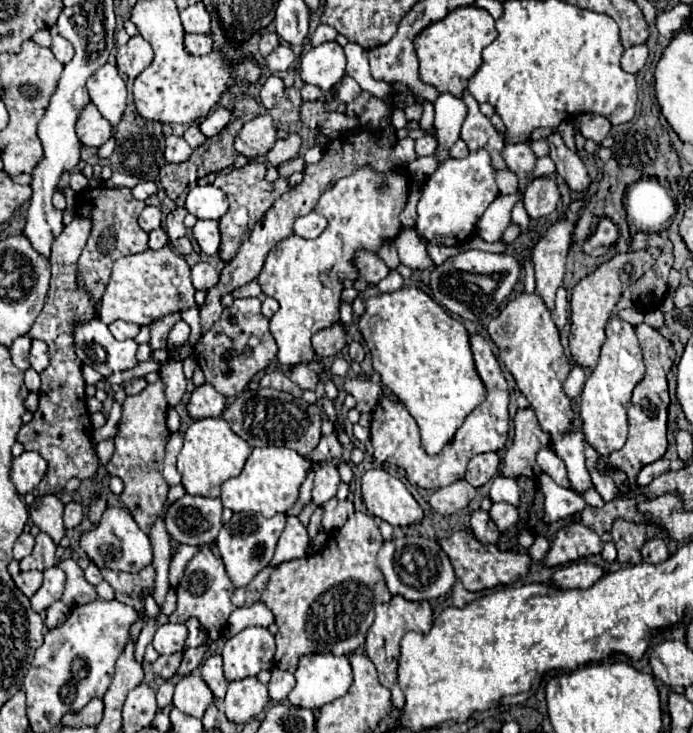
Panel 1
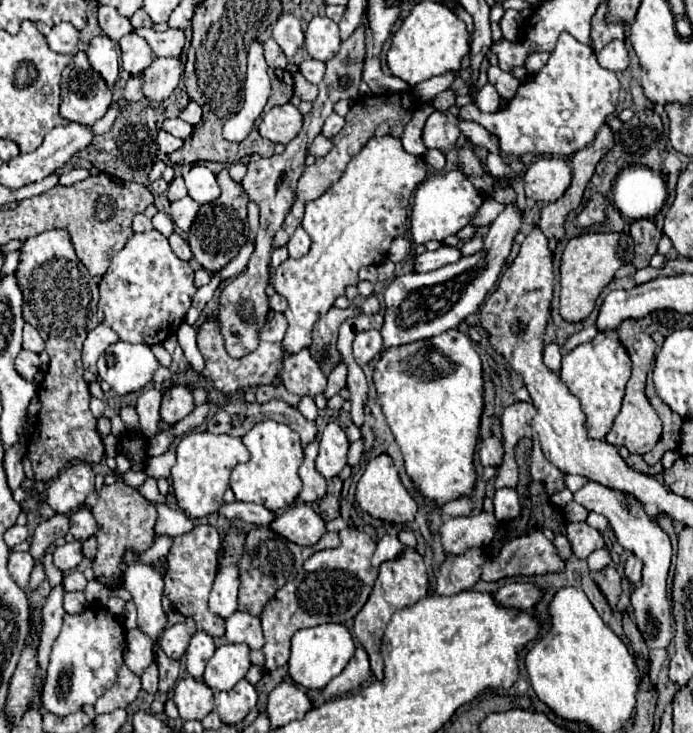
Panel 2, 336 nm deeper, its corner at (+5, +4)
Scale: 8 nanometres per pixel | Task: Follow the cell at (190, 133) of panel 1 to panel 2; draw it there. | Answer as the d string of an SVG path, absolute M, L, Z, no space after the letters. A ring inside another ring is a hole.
M171 118L171 120L165 120L163 122L163 130L167 130L169 134L185 140L193 132L193 126L187 124L187 122L183 122L181 118Z

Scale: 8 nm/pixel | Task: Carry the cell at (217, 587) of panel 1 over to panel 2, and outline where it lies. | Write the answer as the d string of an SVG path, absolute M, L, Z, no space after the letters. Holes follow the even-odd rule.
M199 524L191 532L173 538L173 546L167 554L167 574L165 574L165 596L171 600L173 608L183 616L191 616L197 622L197 630L207 632L213 638L223 638L225 620L213 614L207 606L213 578L217 572L217 550L219 534L211 524Z

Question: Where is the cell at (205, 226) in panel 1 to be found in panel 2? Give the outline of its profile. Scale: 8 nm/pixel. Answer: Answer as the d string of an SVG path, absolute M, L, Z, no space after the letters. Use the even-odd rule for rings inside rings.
M189 196L171 204L171 218L175 226L179 226L183 232L189 232L189 228L197 218L197 212L199 212L199 204Z

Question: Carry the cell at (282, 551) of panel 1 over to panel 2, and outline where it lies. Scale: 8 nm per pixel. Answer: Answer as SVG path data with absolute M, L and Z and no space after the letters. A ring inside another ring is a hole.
M295 504L279 512L269 528L299 546L311 546L327 532L321 516L307 504Z

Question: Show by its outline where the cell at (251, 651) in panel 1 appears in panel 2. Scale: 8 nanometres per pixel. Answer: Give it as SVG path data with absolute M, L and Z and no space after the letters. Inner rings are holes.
M223 644L215 650L215 656L209 660L207 670L203 674L203 682L213 690L231 690L249 670L247 644Z

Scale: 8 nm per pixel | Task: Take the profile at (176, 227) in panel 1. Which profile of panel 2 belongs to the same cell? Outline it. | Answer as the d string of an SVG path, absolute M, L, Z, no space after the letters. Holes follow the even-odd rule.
M177 176L177 178L169 184L167 198L169 198L169 202L177 202L177 200L181 200L181 198L185 198L185 196L187 196L185 182L183 182L183 178L181 178L181 176Z

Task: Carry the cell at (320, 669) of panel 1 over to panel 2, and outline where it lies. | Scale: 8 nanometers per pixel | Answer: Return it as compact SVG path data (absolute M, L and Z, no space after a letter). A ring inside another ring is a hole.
M323 624L317 628L299 630L291 640L291 658L289 658L289 676L295 684L309 690L323 690L335 676L343 672L347 662L355 652L353 638L343 624Z

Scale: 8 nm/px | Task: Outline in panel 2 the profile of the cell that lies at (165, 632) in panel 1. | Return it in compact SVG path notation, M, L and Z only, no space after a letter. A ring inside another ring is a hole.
M175 624L175 626L165 628L165 632L161 636L161 648L167 656L181 658L187 650L187 644L189 644L189 634L187 634L185 624Z

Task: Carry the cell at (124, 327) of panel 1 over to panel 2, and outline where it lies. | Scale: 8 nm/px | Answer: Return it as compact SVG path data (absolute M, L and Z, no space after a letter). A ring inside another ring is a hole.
M99 324L97 328L93 328L85 340L85 346L83 346L83 366L85 370L89 372L97 372L97 358L101 356L101 352L105 352L107 346L119 342L119 336L117 332L113 332L109 326L105 324Z

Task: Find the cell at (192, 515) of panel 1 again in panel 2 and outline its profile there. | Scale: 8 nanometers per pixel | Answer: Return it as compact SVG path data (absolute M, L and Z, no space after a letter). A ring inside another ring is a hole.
M233 502L233 504L223 504L219 508L219 516L227 518L227 520L241 520L241 522L249 522L249 524L261 524L267 526L275 514L271 510L267 510L261 504L247 504L247 502Z

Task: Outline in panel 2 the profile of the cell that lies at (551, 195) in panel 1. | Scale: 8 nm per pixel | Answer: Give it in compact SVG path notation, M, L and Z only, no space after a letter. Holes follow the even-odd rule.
M541 156L529 166L523 180L527 198L537 202L555 202L571 184L571 168L567 160Z

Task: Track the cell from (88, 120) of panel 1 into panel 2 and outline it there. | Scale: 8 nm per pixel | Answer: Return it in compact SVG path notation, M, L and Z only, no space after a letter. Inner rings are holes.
M77 52L61 78L61 110L59 110L61 116L75 124L93 126L97 120L105 116L109 106L111 106L111 90L101 80L101 76L93 72L93 68L87 62L85 52Z

